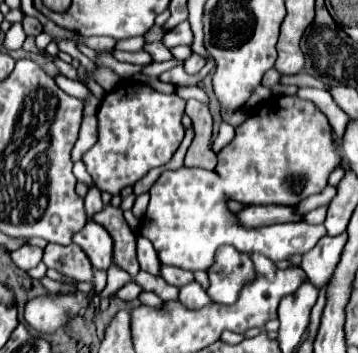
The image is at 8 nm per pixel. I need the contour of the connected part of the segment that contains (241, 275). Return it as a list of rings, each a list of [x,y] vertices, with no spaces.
[[[221,245],[215,255],[213,267],[209,267],[207,295],[215,303],[235,303],[241,287],[255,277],[249,255],[241,255],[231,245]]]

